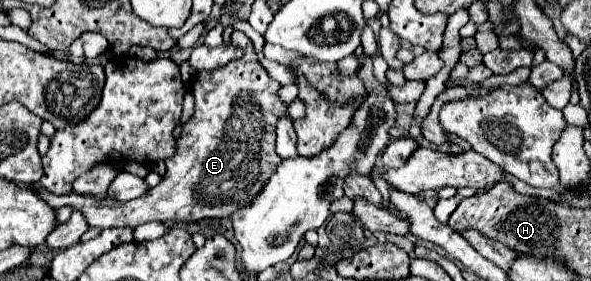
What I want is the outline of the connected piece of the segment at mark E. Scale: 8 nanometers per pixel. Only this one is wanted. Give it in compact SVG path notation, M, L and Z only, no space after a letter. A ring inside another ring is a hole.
M234 31L232 43L244 51L240 59L234 59L228 65L212 69L212 71L200 71L192 79L190 87L194 95L194 115L184 125L178 137L178 151L174 157L166 161L168 171L154 189L150 189L144 197L132 199L128 203L120 203L110 197L106 197L104 201L96 201L94 197L82 197L82 195L76 195L74 191L68 195L52 195L40 183L36 183L34 187L38 189L40 197L54 209L60 209L62 205L72 205L74 209L86 215L92 227L98 227L98 229L106 229L106 227L132 227L134 229L136 225L142 225L148 221L176 223L176 221L200 221L206 217L224 219L236 213L240 205L248 205L248 201L252 201L252 197L260 193L260 189L264 187L264 181L268 181L268 177L272 175L272 169L276 169L276 165L280 163L274 151L276 121L286 113L286 109L284 109L284 101L280 101L278 97L280 83L274 81L268 75L268 71L260 65L254 53L252 41L244 33Z

